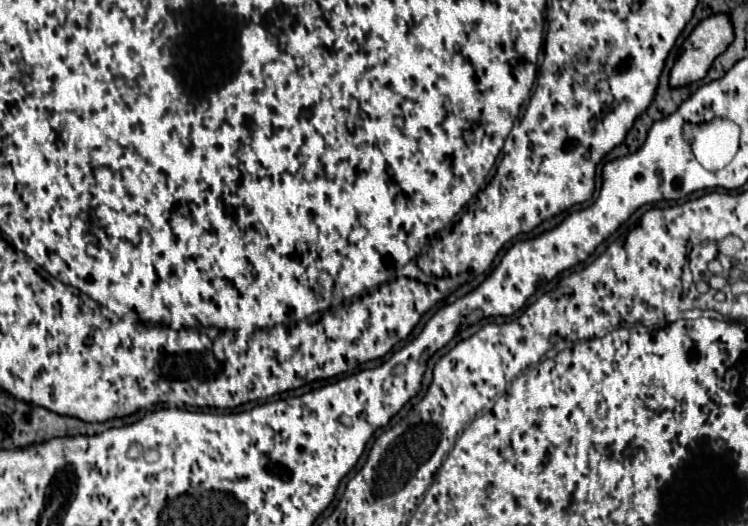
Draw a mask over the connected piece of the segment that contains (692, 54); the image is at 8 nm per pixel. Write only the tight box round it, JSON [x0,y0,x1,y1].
[670,15,732,87]

